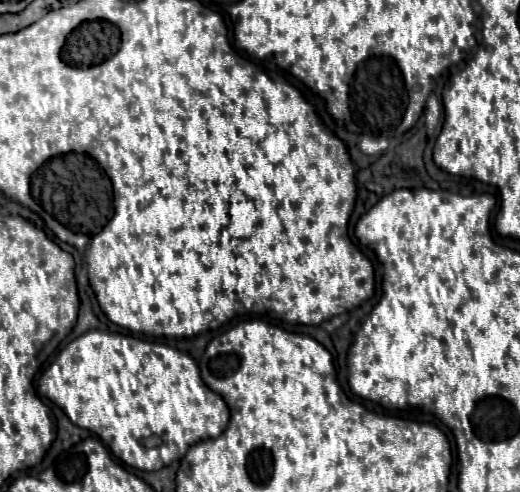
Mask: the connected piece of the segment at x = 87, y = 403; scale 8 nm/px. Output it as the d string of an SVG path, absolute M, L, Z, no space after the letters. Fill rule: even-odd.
M88 331L76 337L42 373L38 391L64 409L74 425L94 431L120 461L142 471L158 471L174 459L182 459L190 445L222 435L230 419L224 399L202 383L190 355L168 345L146 343L132 335Z

